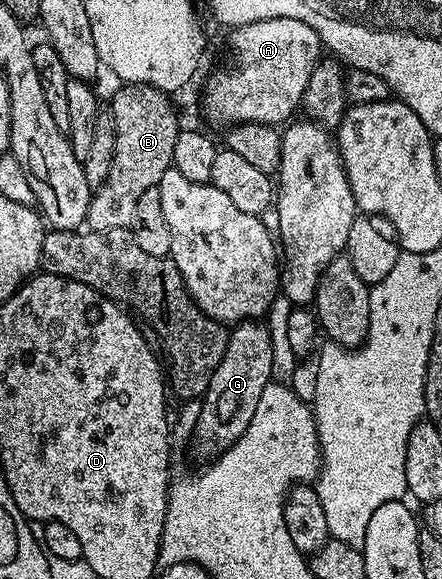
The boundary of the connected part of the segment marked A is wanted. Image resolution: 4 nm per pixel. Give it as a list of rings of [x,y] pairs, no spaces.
[[[279,17],[278,19],[266,19],[265,21],[255,21],[249,25],[241,25],[233,28],[232,33],[232,69],[220,69],[217,73],[212,73],[208,77],[208,82],[204,85],[204,113],[212,121],[217,121],[223,127],[231,127],[241,125],[242,123],[262,123],[263,125],[283,126],[285,123],[293,120],[295,109],[301,108],[304,92],[306,91],[306,83],[310,83],[310,71],[314,71],[316,62],[321,60],[322,46],[318,35],[312,27],[306,27],[306,23],[298,23],[298,19],[286,19]]]

